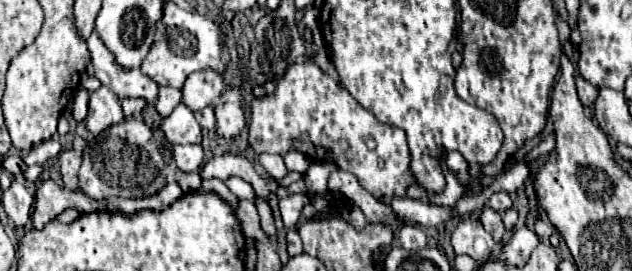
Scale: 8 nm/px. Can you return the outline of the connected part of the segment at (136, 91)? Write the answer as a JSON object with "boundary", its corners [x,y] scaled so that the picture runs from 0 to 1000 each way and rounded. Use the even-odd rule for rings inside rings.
{"boundary":[[[149,111],[146,133],[136,148],[146,236],[149,236],[149,280],[174,325],[187,362],[231,362],[234,376],[244,376],[250,362],[250,310],[231,280],[225,258],[187,258],[180,244],[180,207],[168,185],[165,155],[158,148],[155,118]]]}

